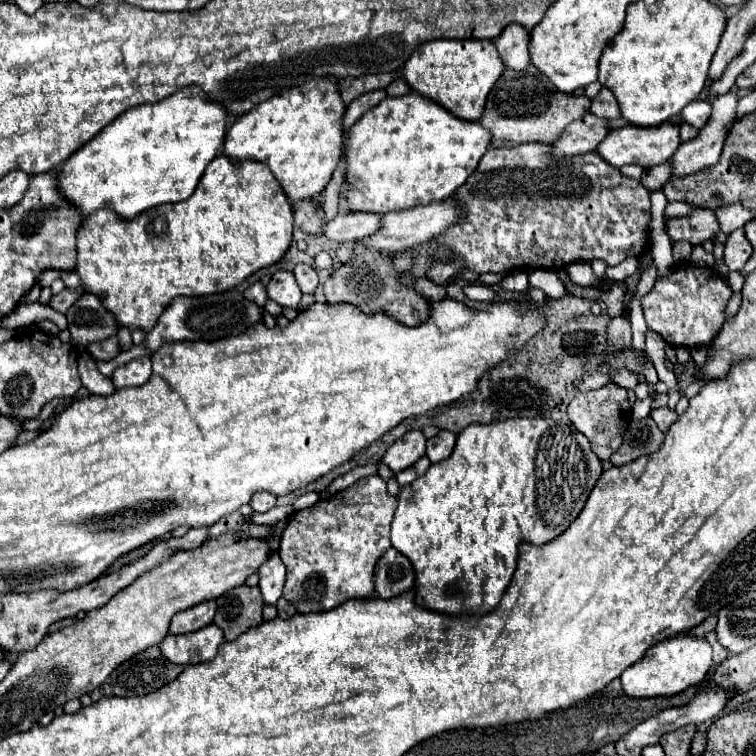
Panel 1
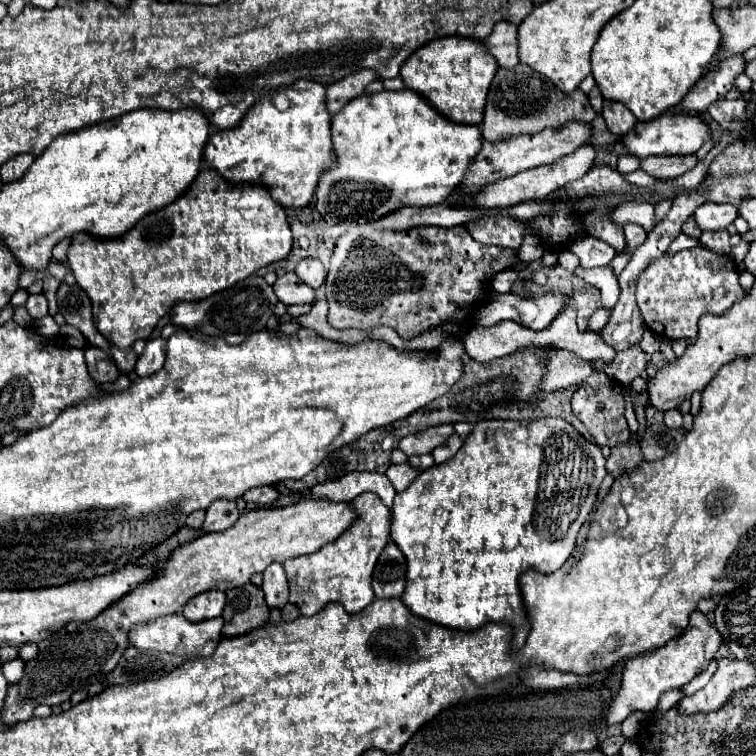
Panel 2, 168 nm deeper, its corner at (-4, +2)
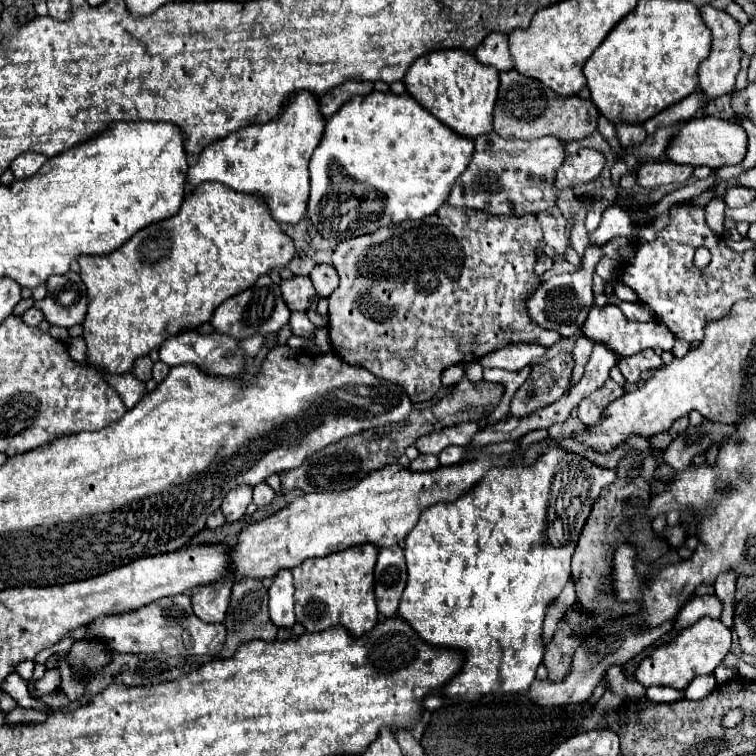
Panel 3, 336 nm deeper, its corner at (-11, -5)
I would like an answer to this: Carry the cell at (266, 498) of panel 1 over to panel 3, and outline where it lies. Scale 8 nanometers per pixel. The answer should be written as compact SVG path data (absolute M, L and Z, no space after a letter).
M267 483L255 485L255 489L253 489L253 503L255 503L257 507L269 505L269 503L273 501L273 497L275 497L275 491L273 491Z

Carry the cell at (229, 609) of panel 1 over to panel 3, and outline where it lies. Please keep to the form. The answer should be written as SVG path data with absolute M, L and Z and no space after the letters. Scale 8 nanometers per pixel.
M243 579L233 585L231 607L227 611L225 625L227 625L227 641L225 641L219 657L231 657L235 653L235 649L247 641L253 641L253 639L273 641L277 637L277 627L271 623L269 611L267 611L267 589L263 587L261 581Z

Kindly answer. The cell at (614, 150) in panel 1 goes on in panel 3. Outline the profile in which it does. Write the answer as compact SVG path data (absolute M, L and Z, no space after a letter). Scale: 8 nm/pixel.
M703 115L703 117L695 117L687 123L683 123L679 127L679 133L669 141L665 155L669 161L673 163L681 163L681 165L707 165L711 169L723 167L723 165L735 165L741 163L743 157L747 153L747 135L745 131L733 123L733 121L723 121L711 115Z

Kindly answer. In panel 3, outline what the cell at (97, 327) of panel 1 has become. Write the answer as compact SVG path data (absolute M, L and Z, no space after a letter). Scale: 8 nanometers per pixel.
M55 275L47 279L47 297L37 301L37 307L45 313L45 319L57 327L81 325L87 315L87 291L81 281L69 279L69 275Z

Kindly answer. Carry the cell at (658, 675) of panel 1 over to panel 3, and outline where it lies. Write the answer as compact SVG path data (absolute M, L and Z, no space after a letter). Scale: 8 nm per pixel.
M703 617L695 625L685 629L675 641L657 647L649 657L645 657L635 671L635 679L643 687L685 689L695 677L711 675L715 667L723 661L723 657L729 653L729 647L731 647L731 631L719 619Z

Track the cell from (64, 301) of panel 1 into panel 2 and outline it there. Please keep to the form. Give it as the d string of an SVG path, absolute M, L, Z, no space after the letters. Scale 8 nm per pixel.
M34 294L34 296L28 298L26 308L28 308L28 312L30 312L30 316L32 316L34 320L44 318L44 316L48 314L48 300L46 300L44 294Z

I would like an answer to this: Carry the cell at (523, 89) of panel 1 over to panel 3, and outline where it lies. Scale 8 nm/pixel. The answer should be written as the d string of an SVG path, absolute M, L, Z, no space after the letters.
M513 69L501 73L493 131L503 139L539 139L545 135L555 135L567 143L589 137L597 129L597 117L599 111L589 99L581 99L577 95L561 97L541 81L515 73Z

